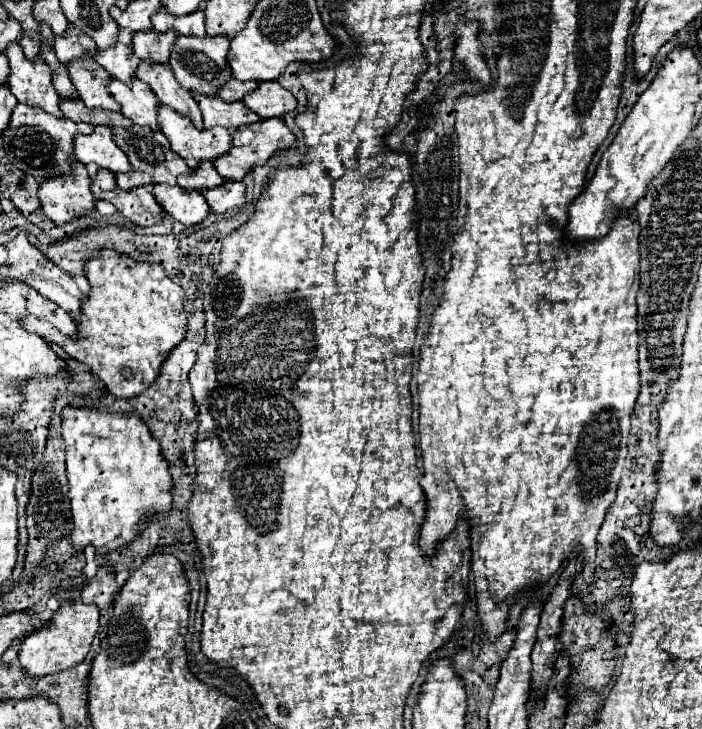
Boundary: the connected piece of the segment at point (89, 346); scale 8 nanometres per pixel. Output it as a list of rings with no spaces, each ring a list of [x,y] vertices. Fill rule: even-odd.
[[[100,249],[96,255],[90,255],[84,265],[84,275],[90,283],[90,291],[82,301],[82,313],[74,319],[78,325],[76,337],[64,337],[54,325],[38,317],[24,317],[20,323],[28,331],[50,337],[66,355],[90,367],[90,371],[104,381],[108,393],[134,397],[156,381],[164,357],[168,357],[186,335],[184,291],[166,275],[164,267],[136,263],[128,255],[110,249]],[[124,367],[132,371],[130,377],[122,375]]]

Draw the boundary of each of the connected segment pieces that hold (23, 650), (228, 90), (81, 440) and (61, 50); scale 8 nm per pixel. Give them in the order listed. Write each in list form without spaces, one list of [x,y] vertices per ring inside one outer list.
[[[62,601],[60,609],[48,619],[44,625],[34,629],[20,645],[18,657],[22,667],[34,675],[42,677],[48,673],[58,673],[64,669],[70,669],[72,665],[84,661],[88,655],[88,649],[92,645],[92,639],[98,631],[98,607],[96,605],[86,605],[82,601]]]
[[[230,79],[226,85],[220,87],[220,93],[216,93],[220,99],[232,103],[232,101],[242,101],[242,97],[258,87],[258,81],[236,81]]]
[[[68,405],[62,409],[62,435],[66,441],[66,475],[68,475],[68,483],[70,483],[70,505],[72,505],[72,517],[74,517],[72,543],[76,549],[84,549],[86,545],[94,545],[100,555],[116,551],[116,549],[124,547],[126,543],[130,543],[136,535],[142,533],[144,525],[138,523],[140,519],[144,519],[144,517],[150,519],[156,513],[170,509],[170,505],[172,505],[172,475],[168,473],[168,461],[164,461],[164,455],[160,453],[158,441],[152,437],[148,425],[136,413],[116,413],[116,411],[108,411],[108,409],[88,409],[88,407]]]
[[[74,25],[68,27],[68,33],[64,33],[64,37],[54,37],[54,53],[62,63],[68,63],[74,57],[92,51],[96,51],[96,43],[92,41],[92,37],[80,33],[80,29],[76,29]]]

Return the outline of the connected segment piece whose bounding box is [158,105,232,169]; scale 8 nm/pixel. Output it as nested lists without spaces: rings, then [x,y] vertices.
[[[160,105],[158,121],[160,131],[166,135],[172,149],[188,163],[190,169],[196,169],[200,161],[214,161],[216,157],[220,157],[220,153],[224,155],[232,147],[228,129],[196,129],[190,117],[176,113],[168,105]]]

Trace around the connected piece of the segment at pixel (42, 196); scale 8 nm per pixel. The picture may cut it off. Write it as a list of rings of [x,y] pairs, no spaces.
[[[72,159],[72,173],[68,177],[50,177],[40,183],[38,199],[42,211],[56,225],[64,225],[76,217],[90,217],[96,201],[90,183],[86,167]]]

